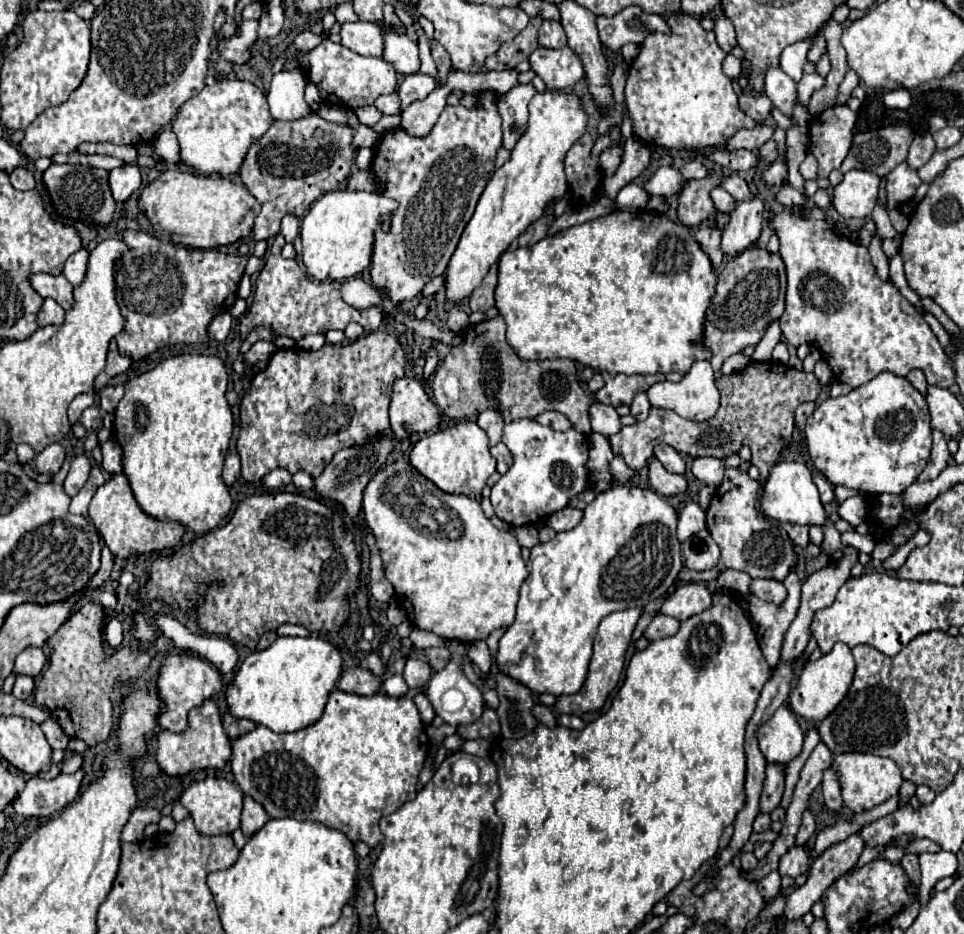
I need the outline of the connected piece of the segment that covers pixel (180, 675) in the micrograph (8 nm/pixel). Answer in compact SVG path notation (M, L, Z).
M172 654L164 660L156 684L166 704L166 710L160 714L160 726L174 734L184 734L188 730L188 712L202 706L202 702L214 698L224 688L224 678L208 660L192 654Z

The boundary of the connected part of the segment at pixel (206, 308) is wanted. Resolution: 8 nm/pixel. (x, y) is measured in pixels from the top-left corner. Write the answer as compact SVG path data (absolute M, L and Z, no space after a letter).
M124 230L124 242L128 244L130 252L118 260L116 264L116 300L126 320L124 330L116 336L118 350L132 360L140 360L158 348L176 346L176 344L206 344L208 338L208 324L218 314L228 312L236 302L238 282L244 276L244 268L248 258L246 256L232 256L232 254L213 250L196 250L196 248L182 248L166 240L158 240L144 232Z

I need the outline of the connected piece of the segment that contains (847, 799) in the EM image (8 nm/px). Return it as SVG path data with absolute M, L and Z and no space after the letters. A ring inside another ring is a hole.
M848 752L834 756L834 768L840 774L840 786L842 786L842 798L844 804L852 812L864 812L870 810L888 798L896 796L902 784L902 772L898 770L898 764L890 758L874 756L874 754L862 754L862 752Z

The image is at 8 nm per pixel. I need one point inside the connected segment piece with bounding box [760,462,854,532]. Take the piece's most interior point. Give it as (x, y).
(788, 495)

